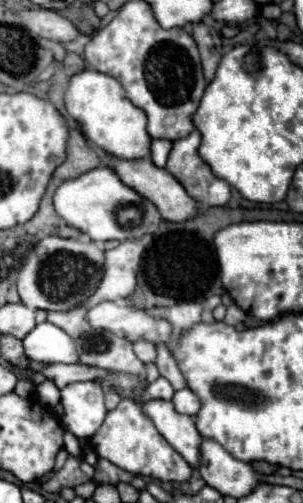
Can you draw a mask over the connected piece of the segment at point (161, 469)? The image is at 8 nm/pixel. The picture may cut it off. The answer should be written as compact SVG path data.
M124 398L114 410L114 414L106 414L106 420L90 439L90 443L100 458L110 460L132 474L172 482L186 482L190 478L188 462L160 436L160 432L156 432L154 424L144 416L140 404L136 404L134 400Z

